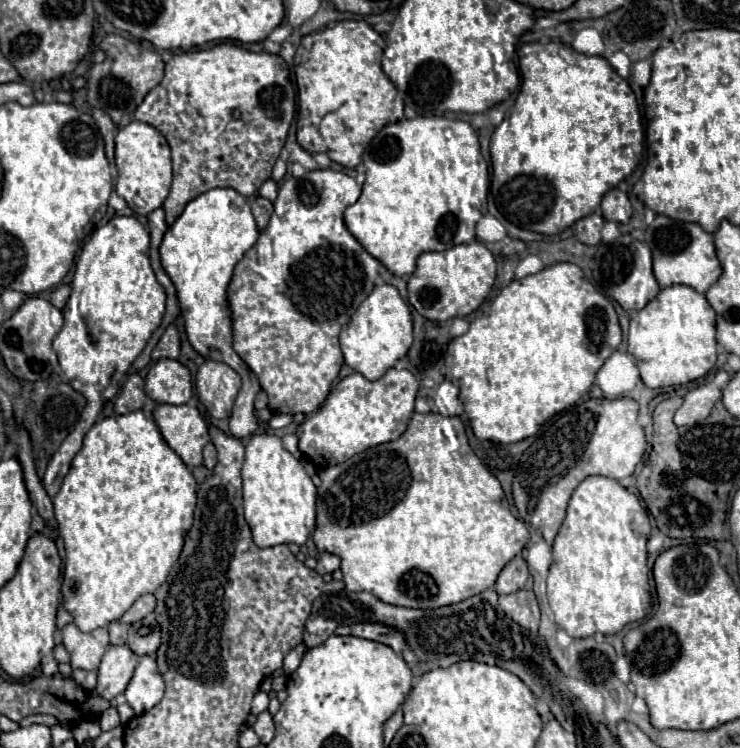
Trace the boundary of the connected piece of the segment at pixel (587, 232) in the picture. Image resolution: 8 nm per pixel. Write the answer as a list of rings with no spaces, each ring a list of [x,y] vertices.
[[[594,212],[590,216],[584,216],[582,220],[578,220],[574,224],[574,236],[582,242],[582,244],[598,244],[602,238],[600,238],[600,230],[604,226],[604,218]]]

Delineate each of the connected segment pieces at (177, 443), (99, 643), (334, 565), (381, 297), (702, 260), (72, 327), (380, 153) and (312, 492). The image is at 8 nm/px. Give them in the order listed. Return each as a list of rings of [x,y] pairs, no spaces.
[[[158,404],[154,420],[166,444],[182,458],[186,466],[202,464],[202,448],[210,442],[208,424],[196,404]]]
[[[66,624],[62,628],[62,642],[70,652],[70,666],[82,670],[96,670],[106,648],[108,648],[108,628],[96,628],[92,632],[80,632],[76,624]]]
[[[322,552],[320,558],[318,558],[318,566],[316,566],[316,572],[318,574],[330,574],[334,570],[340,568],[340,558],[336,554],[330,554],[330,552]]]
[[[380,284],[370,296],[358,306],[350,322],[342,328],[340,348],[344,362],[366,376],[368,380],[378,380],[388,368],[392,368],[400,358],[404,358],[412,346],[412,314],[408,304],[398,294],[396,286]]]
[[[656,216],[654,222],[646,228],[644,242],[652,250],[654,260],[654,276],[660,284],[660,288],[666,288],[670,284],[686,284],[694,288],[696,292],[704,294],[720,276],[722,268],[714,252],[712,234],[704,232],[698,224],[678,222],[668,216]]]
[[[118,216],[104,224],[104,228],[94,230],[76,260],[72,294],[62,310],[64,326],[54,338],[54,350],[62,366],[62,380],[82,392],[88,406],[74,432],[68,434],[46,468],[42,484],[50,498],[56,496],[72,458],[82,448],[84,434],[96,422],[102,406],[118,394],[130,364],[144,350],[152,332],[162,322],[166,294],[152,272],[150,256],[146,252],[150,252],[148,230],[134,216]]]
[[[421,115],[412,120],[402,118],[384,126],[368,144],[364,150],[364,166],[366,182],[358,202],[346,208],[344,222],[366,252],[380,260],[394,276],[410,276],[422,252],[446,250],[474,240],[476,222],[486,214],[490,180],[478,136],[468,122],[436,115]]]
[[[276,434],[250,436],[242,466],[242,496],[244,516],[258,548],[290,542],[302,546],[312,534],[316,524],[316,486]]]

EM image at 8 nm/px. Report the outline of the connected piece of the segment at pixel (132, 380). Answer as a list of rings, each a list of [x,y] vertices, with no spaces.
[[[130,374],[124,382],[120,394],[114,400],[114,410],[118,414],[128,414],[134,410],[142,410],[146,416],[152,416],[156,402],[150,400],[144,392],[144,380],[138,374]]]

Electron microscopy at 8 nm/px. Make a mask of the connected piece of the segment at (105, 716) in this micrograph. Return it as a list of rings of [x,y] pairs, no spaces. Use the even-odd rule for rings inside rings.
[[[110,706],[106,712],[102,712],[102,716],[100,716],[100,726],[102,726],[104,732],[116,728],[118,724],[120,724],[120,716],[118,716],[118,710],[116,710],[116,708]]]

